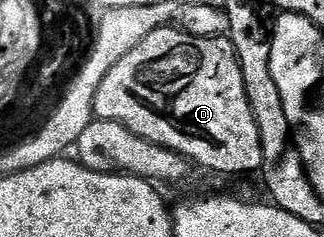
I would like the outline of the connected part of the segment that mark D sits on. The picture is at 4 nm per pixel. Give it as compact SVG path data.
M173 25L161 26L152 36L140 40L128 56L124 56L104 76L94 101L95 119L124 124L136 136L144 136L152 144L160 144L182 154L195 167L215 170L218 174L250 174L261 171L260 132L244 92L244 76L240 72L234 45L229 37L197 38L188 36Z

